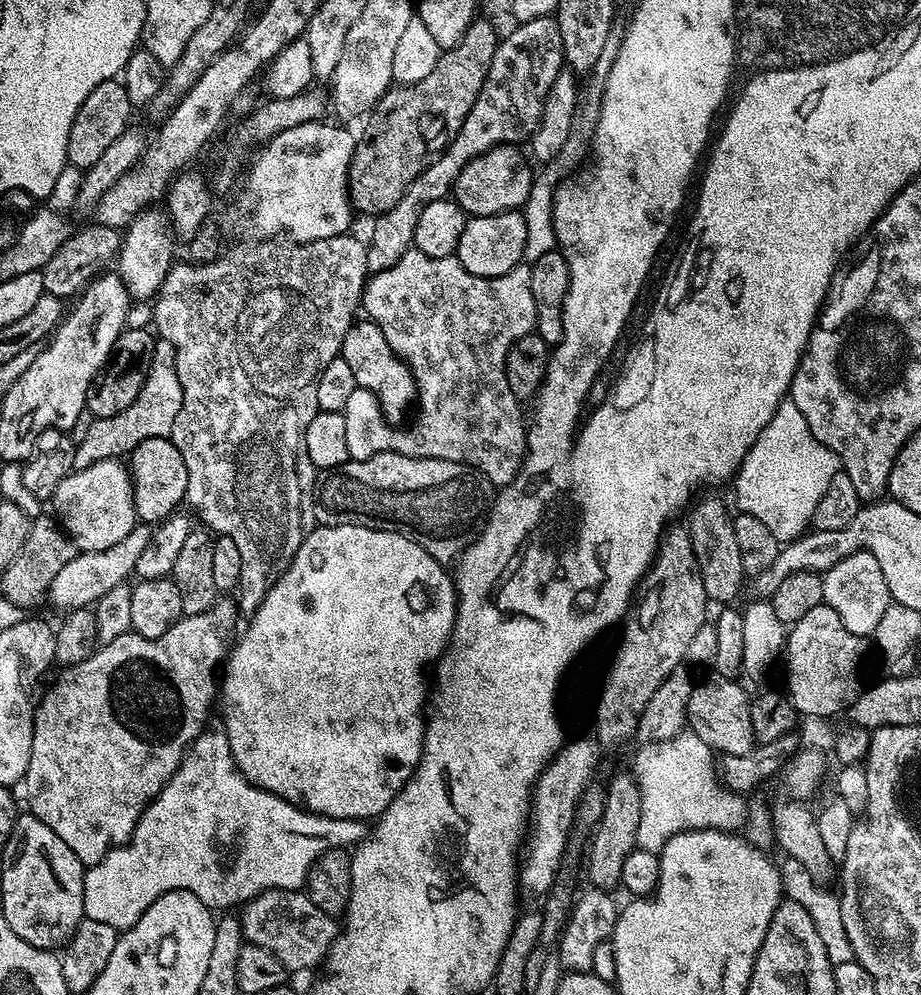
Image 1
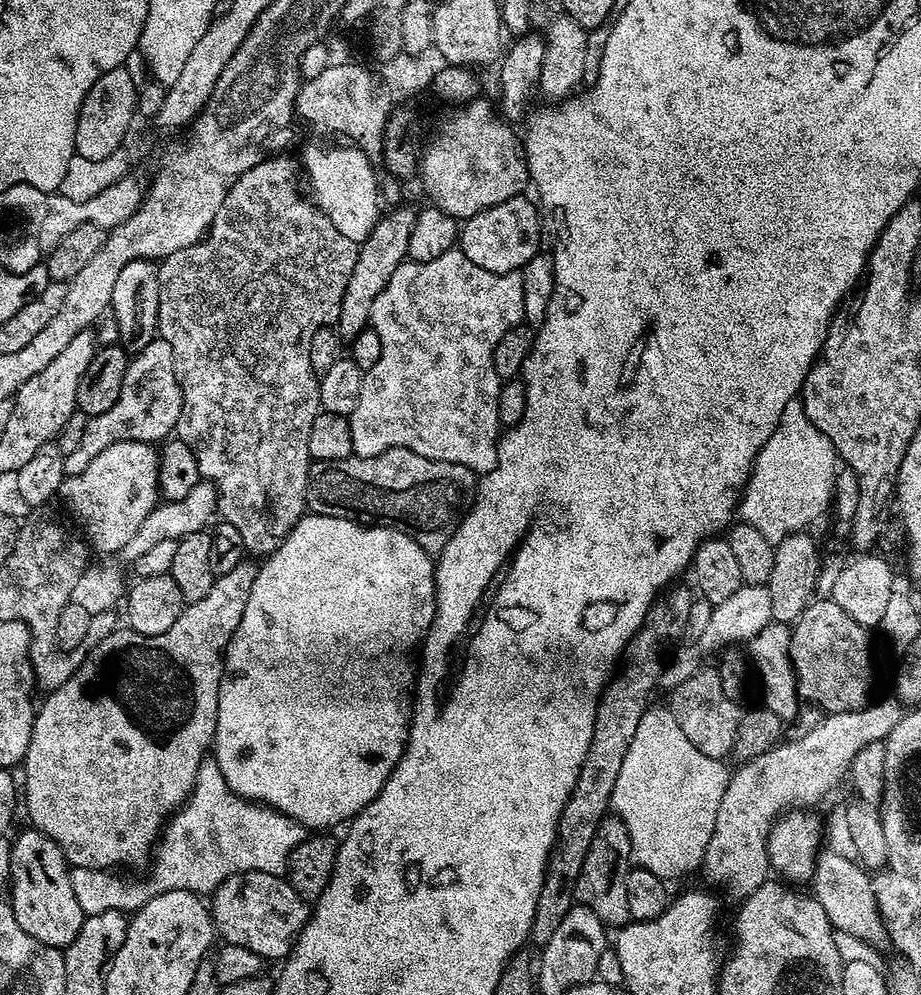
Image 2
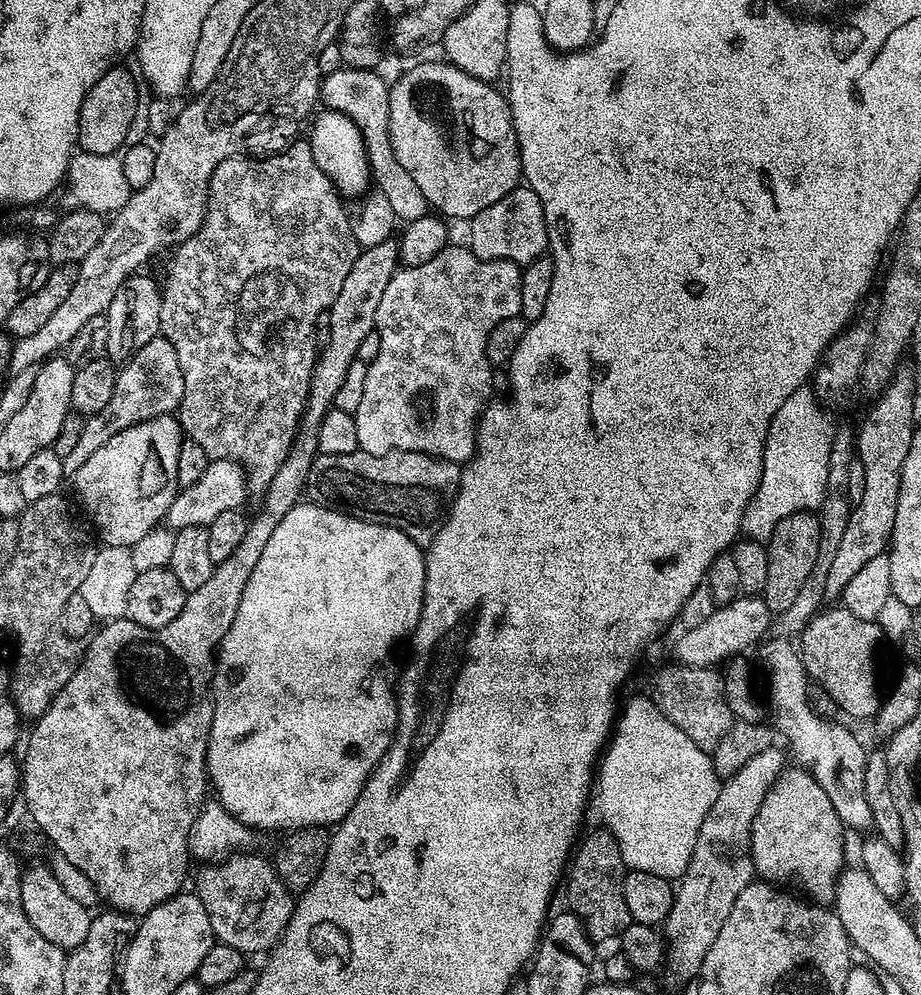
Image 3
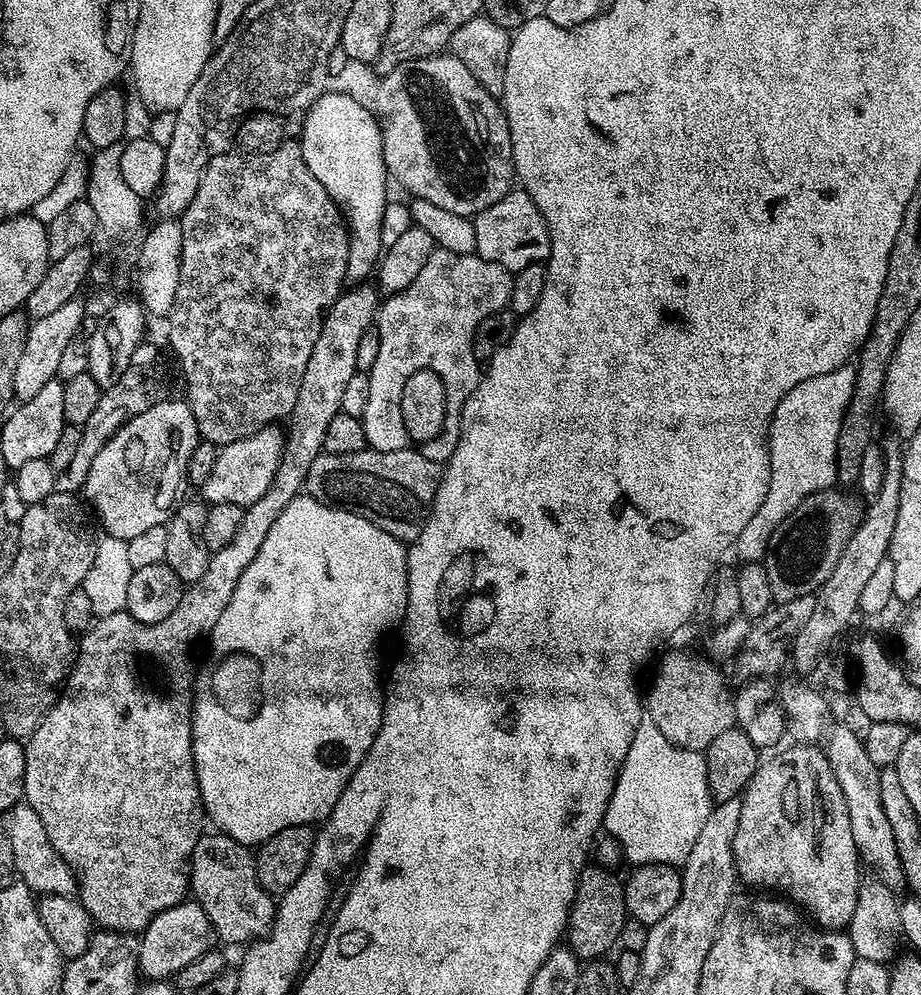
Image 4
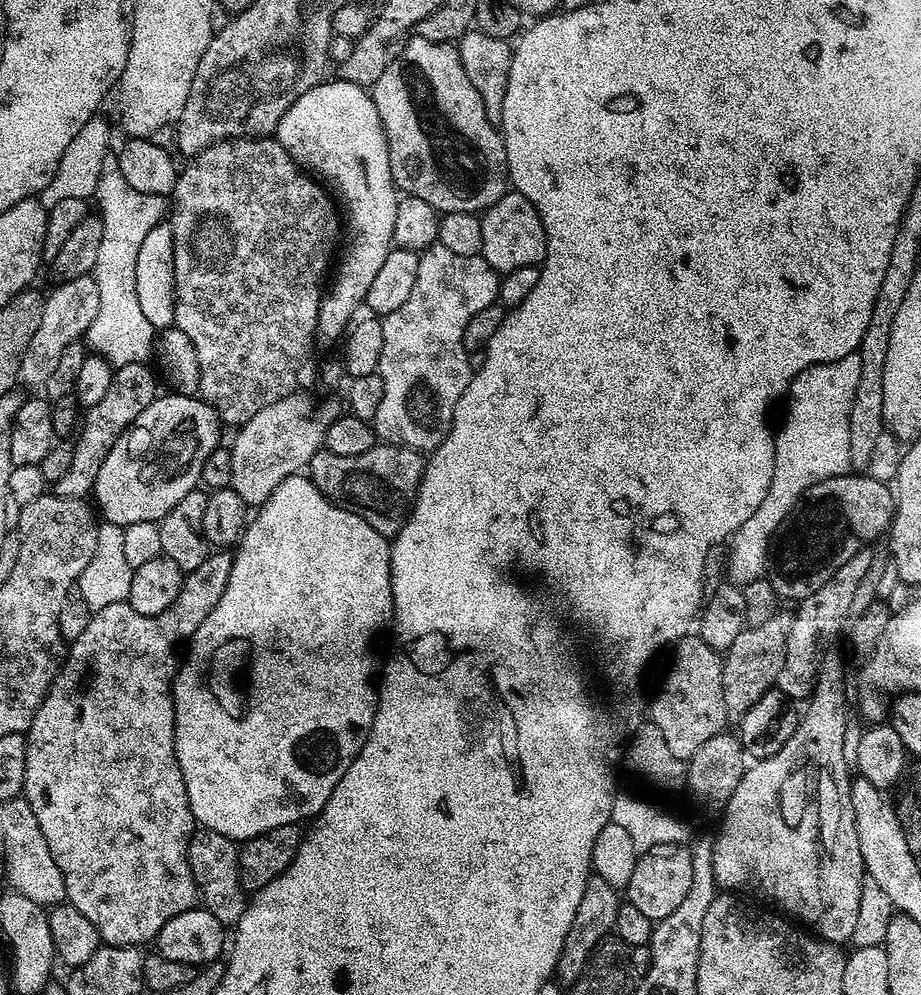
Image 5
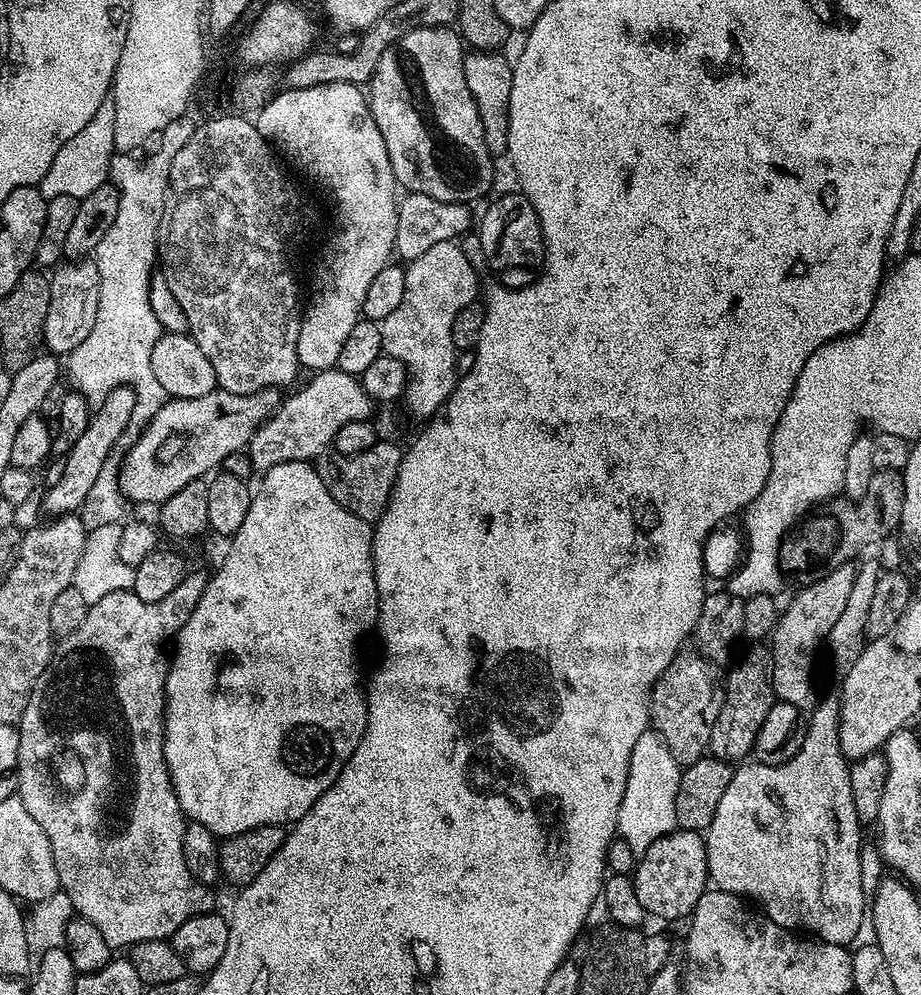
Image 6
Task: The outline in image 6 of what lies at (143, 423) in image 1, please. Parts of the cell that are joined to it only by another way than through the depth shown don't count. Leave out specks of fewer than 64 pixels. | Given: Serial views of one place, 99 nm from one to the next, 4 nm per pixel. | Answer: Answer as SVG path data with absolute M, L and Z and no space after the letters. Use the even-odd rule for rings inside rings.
M127 386L109 392L107 398L93 411L92 421L86 426L82 438L74 442L74 446L63 457L64 473L59 482L47 485L48 493L44 496L44 508L49 517L66 516L79 513L86 502L86 494L90 494L90 486L98 482L98 474L102 474L102 466L109 463L112 447L124 436L128 423L133 423L136 415L136 392Z

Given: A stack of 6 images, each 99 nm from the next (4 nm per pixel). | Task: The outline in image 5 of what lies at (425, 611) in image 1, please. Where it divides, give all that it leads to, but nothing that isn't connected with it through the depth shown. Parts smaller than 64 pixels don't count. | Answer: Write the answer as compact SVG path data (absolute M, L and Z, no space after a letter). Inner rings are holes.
M297 474L297 475L295 475L295 476L291 476L291 477L290 477L290 478L286 478L286 479L285 479L285 480L283 480L283 482L281 482L281 484L280 484L280 485L278 485L278 487L277 487L277 488L275 488L275 489L274 489L274 491L272 491L272 493L271 493L271 494L270 494L270 498L269 498L269 499L268 499L268 501L267 501L267 502L266 502L266 503L265 503L265 504L261 504L261 505L259 505L259 508L258 508L258 511L257 511L257 512L260 512L260 513L258 513L258 514L257 514L257 516L256 516L256 513L255 513L255 515L253 515L253 516L252 516L252 517L251 517L251 519L249 519L249 521L248 521L248 523L247 523L247 525L246 525L246 527L245 527L245 530L244 530L244 534L243 534L243 536L241 536L241 537L240 537L240 543L239 543L239 544L237 544L237 545L235 545L235 548L234 548L234 555L233 555L233 558L232 558L232 569L231 569L231 570L230 570L230 582L226 582L226 590L222 590L222 598L218 598L218 602L217 602L217 603L216 603L216 605L215 605L215 606L213 606L213 608L212 608L212 609L211 609L211 610L210 610L210 614L206 614L206 618L202 618L202 626L198 626L198 630L194 630L194 634L193 634L193 635L192 635L192 639L191 639L191 640L189 640L189 641L187 641L187 644L186 644L186 649L187 649L187 648L188 648L188 657L186 657L186 658L185 658L185 660L184 660L184 657L183 657L183 660L182 660L182 663L181 663L181 664L180 664L180 665L179 665L179 667L177 667L177 669L176 669L176 679L175 679L175 680L173 680L173 681L172 681L172 683L171 683L171 685L172 685L172 701L173 701L173 702L174 702L174 750L175 750L175 751L176 751L176 757L177 757L177 758L178 758L178 766L179 766L179 767L180 767L180 769L181 769L181 770L182 770L182 778L183 778L183 779L184 779L184 781L185 781L185 782L186 782L186 798L190 798L190 810L191 810L191 811L192 811L192 819L193 819L193 821L195 821L195 823L196 823L196 824L197 824L197 825L199 825L199 827L201 827L201 828L209 828L209 829L210 829L210 830L214 830L214 832L215 832L215 833L219 833L219 834L224 834L224 835L225 835L225 836L226 836L226 838L228 838L228 839L230 839L230 840L232 840L232 841L235 841L235 842L243 842L243 841L246 841L246 840L249 840L249 839L250 839L250 838L254 838L254 837L255 837L255 836L257 836L257 835L258 835L258 834L266 834L266 833L267 833L267 832L269 832L269 831L270 831L270 830L274 830L274 829L275 829L275 828L277 828L277 827L278 827L278 826L286 826L286 825L287 825L287 824L295 824L295 825L299 825L299 824L300 824L300 823L301 823L301 821L300 821L300 820L305 820L305 822L308 822L308 821L311 821L311 820L312 820L312 819L313 819L313 818L315 818L315 817L317 817L317 816L319 816L319 814L320 814L320 812L321 812L321 810L323 810L323 808L324 808L324 807L325 807L325 806L326 806L326 802L327 802L327 801L328 801L328 799L329 799L329 798L330 798L330 794L331 794L331 793L332 793L332 791L333 791L333 790L334 790L334 786L338 786L338 782L339 782L339 781L340 781L340 779L341 779L341 778L342 778L342 774L346 774L346 770L347 770L347 769L348 769L348 768L349 768L349 766L350 766L350 765L352 765L352 763L353 763L353 762L354 762L354 758L355 758L355 757L356 757L356 755L358 755L358 754L359 754L359 752L360 752L360 751L361 751L361 750L362 750L362 746L363 746L363 745L364 745L364 744L365 744L365 742L367 742L367 740L368 740L368 735L369 735L369 734L370 734L370 726L374 726L374 714L375 714L375 713L376 713L376 701L377 701L377 699L378 699L378 688L377 688L377 685L376 685L376 684L375 684L375 683L374 683L374 676L373 676L373 680L372 680L372 664L371 664L371 662L370 662L370 661L368 661L368 647L370 647L370 646L371 646L371 644L372 644L372 639L374 639L374 638L375 638L375 636L376 636L376 635L378 635L378 634L379 634L379 632L380 632L380 627L382 627L382 626L383 626L383 624L384 624L384 623L385 623L385 625L387 625L387 624L388 624L388 623L389 623L389 621L391 621L391 619L392 619L392 587L391 587L391 586L390 586L390 578L391 578L391 577L392 577L392 575L391 575L391 574L390 574L390 540L389 540L389 537L386 537L386 536L383 536L383 535L382 535L382 534L378 534L378 530L374 530L374 526L370 526L370 522L366 522L366 521L365 521L365 520L363 520L363 519L362 519L362 517L361 517L361 516L359 516L359 514L358 514L358 513L356 513L356 512L352 512L352 511L350 511L350 510L349 510L349 508L341 508L341 507L340 507L340 505L339 505L339 504L334 504L334 503L332 503L332 501L330 501L330 500L328 500L328 499L327 499L327 498L325 498L325 496L324 496L324 495L323 495L323 494L321 494L321 492L320 492L320 491L319 491L319 490L318 490L318 486L314 486L314 482L313 482L313 481L312 481L312 480L311 480L311 479L310 479L310 478L309 478L309 477L308 477L308 476L307 476L307 475L304 475L304 474Z

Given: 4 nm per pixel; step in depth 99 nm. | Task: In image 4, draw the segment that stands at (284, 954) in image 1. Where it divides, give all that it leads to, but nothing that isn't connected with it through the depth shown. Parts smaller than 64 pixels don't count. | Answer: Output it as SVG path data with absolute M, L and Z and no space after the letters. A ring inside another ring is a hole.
M218 830L209 833L201 833L191 852L189 891L193 901L206 911L219 941L248 944L265 937L275 920L276 902L257 880L253 853Z

